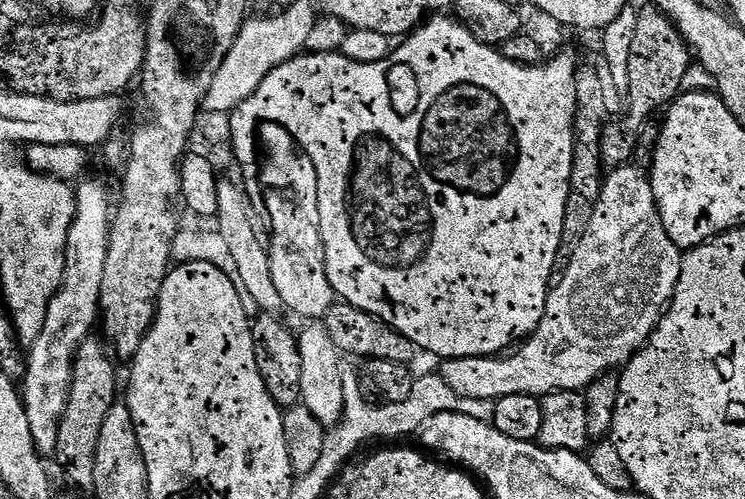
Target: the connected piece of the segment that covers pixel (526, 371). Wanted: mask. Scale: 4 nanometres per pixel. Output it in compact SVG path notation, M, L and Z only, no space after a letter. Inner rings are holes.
M631 162L607 173L606 177L612 184L606 184L608 192L599 189L598 193L604 198L604 204L600 204L600 212L594 212L596 220L586 220L592 226L592 232L588 232L588 240L575 241L576 249L572 252L572 261L569 262L560 285L558 280L549 291L542 322L531 336L508 354L513 356L471 356L444 360L441 363L438 373L453 388L457 397L469 396L472 400L496 402L509 396L548 398L553 394L580 392L581 389L590 387L599 376L623 369L656 335L657 322L667 316L681 287L680 275L684 272L684 260L680 257L681 245L674 239L673 233L668 233L668 228L660 217L663 216L662 210L656 204L649 173L635 166ZM572 336L584 336L584 340L572 344ZM556 360L564 360L564 373L557 380L551 380L548 375L551 374Z

